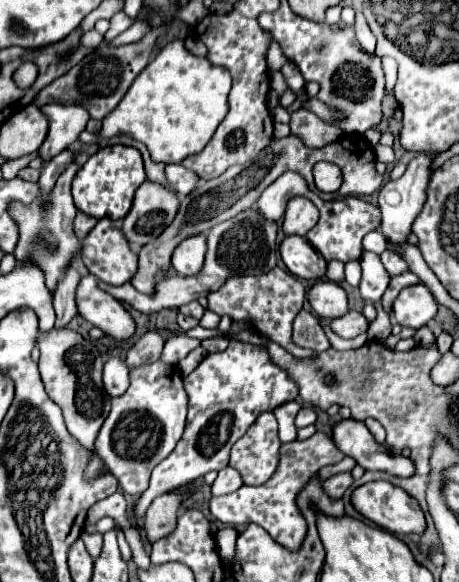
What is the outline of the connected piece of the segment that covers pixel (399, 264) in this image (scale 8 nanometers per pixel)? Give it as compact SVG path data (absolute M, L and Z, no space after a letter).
M386 248L386 250L380 254L380 260L382 260L386 272L390 274L390 278L394 278L394 276L398 276L398 274L404 274L404 272L408 270L406 260L404 260L396 250Z

